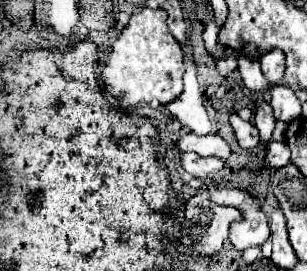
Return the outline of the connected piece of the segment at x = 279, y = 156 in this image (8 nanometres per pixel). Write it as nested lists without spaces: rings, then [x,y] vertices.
[[[270,142],[266,152],[266,168],[282,168],[290,162],[290,148],[282,142]]]

